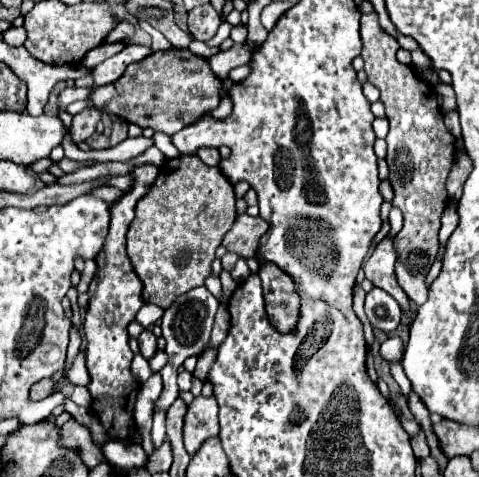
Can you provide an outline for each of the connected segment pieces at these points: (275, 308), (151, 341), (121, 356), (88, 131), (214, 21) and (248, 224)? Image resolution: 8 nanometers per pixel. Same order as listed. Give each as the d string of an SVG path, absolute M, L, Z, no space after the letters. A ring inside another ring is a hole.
M262 264L260 278L264 286L264 302L270 324L280 332L288 334L298 326L300 318L300 296L292 280L276 266Z
M144 330L140 336L138 336L138 344L140 344L140 354L150 360L154 354L156 354L156 336L150 332L150 330Z
M138 166L132 170L134 184L132 190L126 192L120 200L116 200L110 206L110 232L106 236L106 244L102 252L96 256L98 272L90 282L88 294L90 304L86 310L84 320L84 334L88 340L86 346L86 368L90 374L90 384L86 386L92 396L92 412L96 414L98 422L106 430L106 442L108 440L130 440L136 432L136 426L132 422L132 410L136 402L136 394L140 384L134 380L130 372L132 364L132 350L128 346L128 330L126 326L136 318L138 310L142 308L142 282L136 278L136 272L132 270L132 264L128 262L126 254L126 232L134 218L134 206L136 202L148 192L152 182L156 180L158 168L156 166Z
M84 108L82 112L78 112L72 118L72 126L70 126L70 138L74 144L84 142L86 138L90 138L96 130L96 124L100 120L100 112L96 108Z
M212 4L196 6L188 12L188 32L194 40L206 42L210 40L220 26L220 16L212 8Z
M240 214L234 222L234 226L228 230L224 236L224 246L230 252L236 252L242 258L252 258L256 256L258 242L266 234L268 222L264 222L260 216L252 218L248 214Z

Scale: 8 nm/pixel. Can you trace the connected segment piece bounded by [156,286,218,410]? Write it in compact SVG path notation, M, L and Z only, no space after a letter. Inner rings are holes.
M192 288L186 294L178 296L170 308L164 310L160 328L162 328L162 336L166 340L166 354L170 356L168 364L160 370L160 376L164 380L164 390L156 402L156 408L168 410L170 404L178 398L178 386L176 386L176 376L178 376L178 366L182 366L182 362L188 356L198 356L200 350L206 346L206 342L210 340L210 330L214 324L214 316L216 316L216 308L218 308L218 300L204 288Z

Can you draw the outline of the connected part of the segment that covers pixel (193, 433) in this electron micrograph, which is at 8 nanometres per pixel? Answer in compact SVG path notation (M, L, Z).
M198 396L188 406L184 420L184 444L188 454L196 454L196 450L212 436L218 436L218 406L216 400Z

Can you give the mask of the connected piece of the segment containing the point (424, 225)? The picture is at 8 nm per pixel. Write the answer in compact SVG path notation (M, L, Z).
M364 14L360 18L360 38L362 38L362 58L368 80L380 90L380 100L386 106L386 118L390 122L390 132L386 136L388 154L386 162L390 168L390 182L394 188L392 206L400 208L404 214L404 228L394 238L394 248L398 254L396 260L396 278L404 288L408 298L422 306L428 300L426 274L438 256L438 230L440 216L446 208L446 178L454 162L454 136L442 122L438 110L436 92L430 84L418 80L412 68L396 60L398 42L394 36L388 36L380 24L378 16Z

